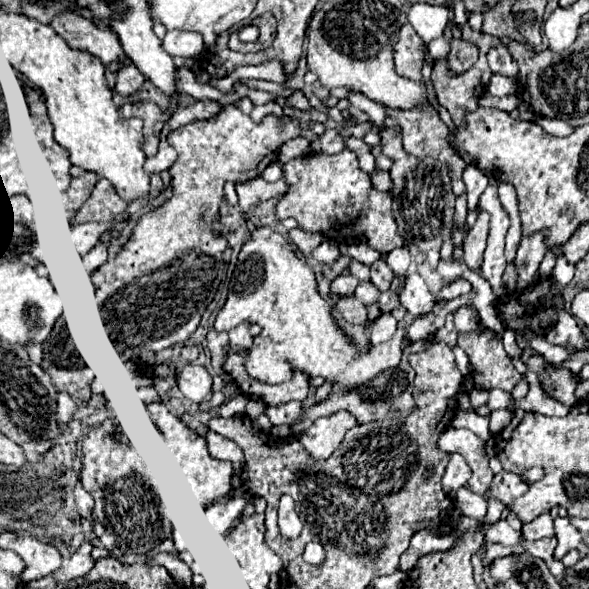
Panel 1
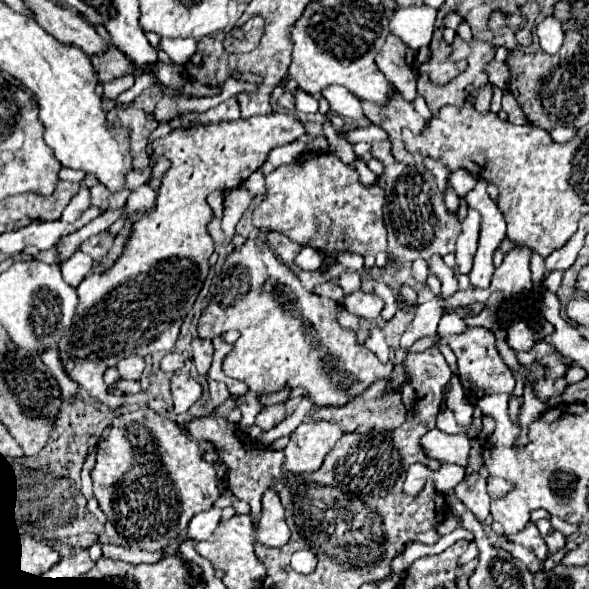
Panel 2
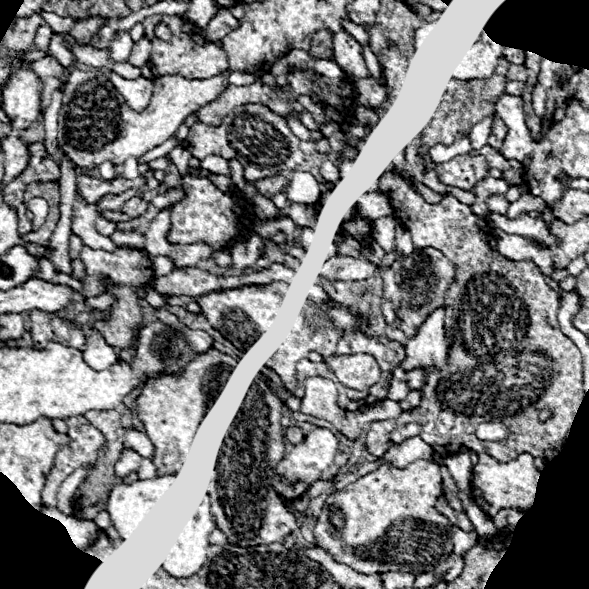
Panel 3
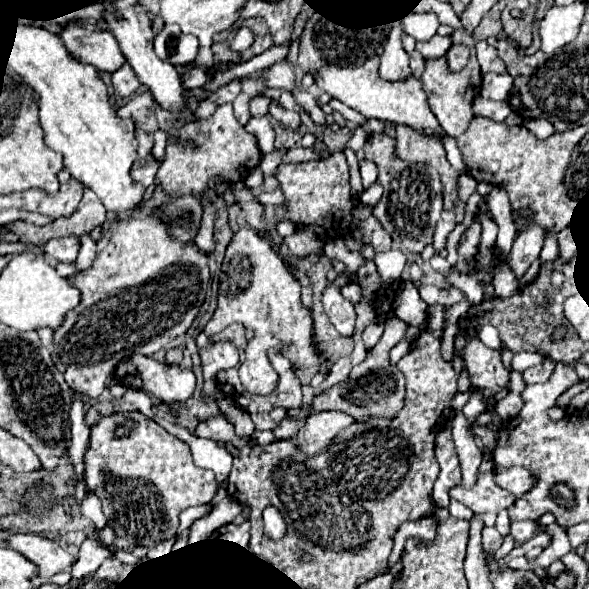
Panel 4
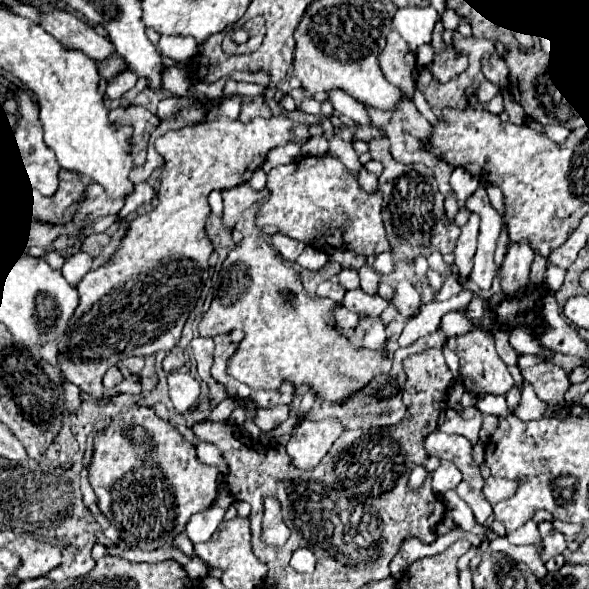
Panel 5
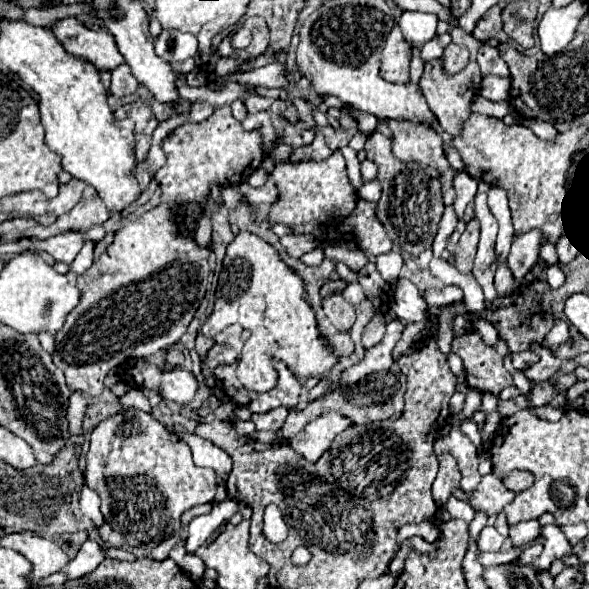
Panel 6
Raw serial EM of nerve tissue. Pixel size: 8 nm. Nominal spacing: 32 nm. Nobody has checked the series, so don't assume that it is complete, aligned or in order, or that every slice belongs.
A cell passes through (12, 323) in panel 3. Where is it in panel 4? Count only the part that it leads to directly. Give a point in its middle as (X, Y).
(125, 83)

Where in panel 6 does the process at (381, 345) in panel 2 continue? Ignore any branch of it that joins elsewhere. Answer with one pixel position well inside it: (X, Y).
(373, 334)

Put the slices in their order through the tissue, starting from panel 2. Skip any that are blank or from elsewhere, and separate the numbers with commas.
2, 5, 1, 6, 4, 3

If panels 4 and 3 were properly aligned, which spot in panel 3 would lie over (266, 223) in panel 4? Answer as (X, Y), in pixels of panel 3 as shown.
(208, 277)

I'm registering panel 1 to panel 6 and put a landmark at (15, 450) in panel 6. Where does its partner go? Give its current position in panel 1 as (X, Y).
(9, 453)

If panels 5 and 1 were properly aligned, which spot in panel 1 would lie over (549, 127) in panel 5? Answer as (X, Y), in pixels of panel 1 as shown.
(557, 123)

